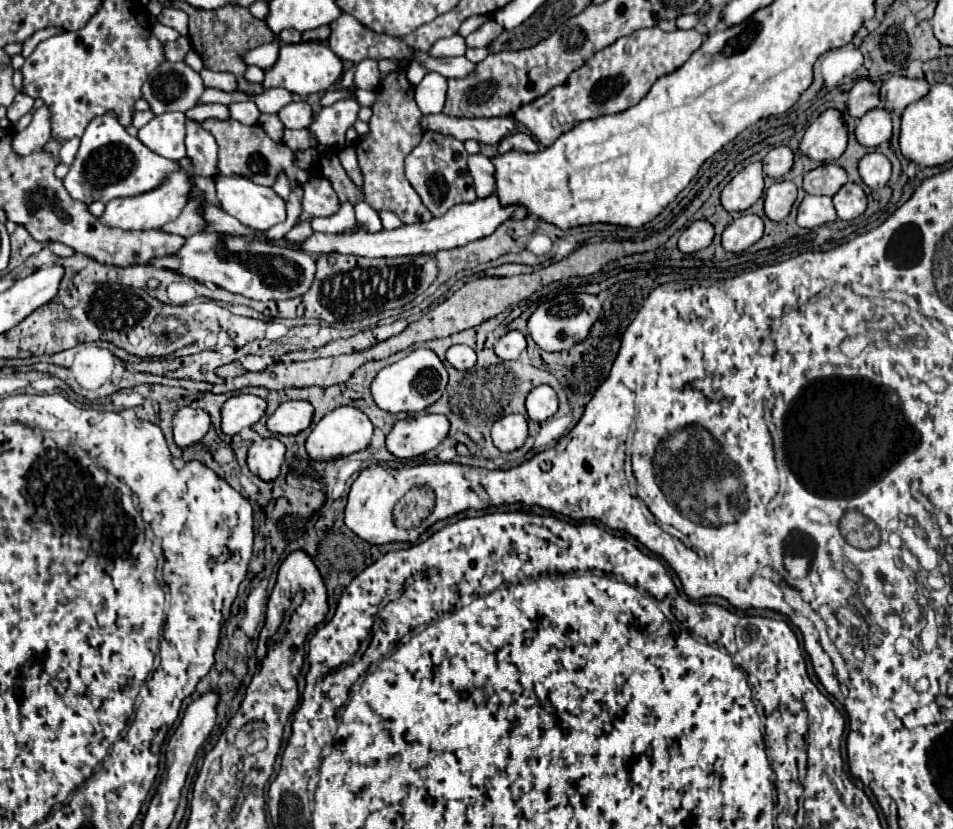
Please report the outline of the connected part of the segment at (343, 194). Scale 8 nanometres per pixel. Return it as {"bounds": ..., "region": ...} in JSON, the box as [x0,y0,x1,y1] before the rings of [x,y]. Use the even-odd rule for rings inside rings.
{"bounds":[317,70,433,224],"region":[[[405,70],[389,72],[387,76],[383,76],[379,88],[375,90],[377,100],[371,106],[373,116],[369,120],[369,132],[355,142],[355,152],[357,152],[361,174],[363,174],[361,188],[355,186],[353,180],[343,170],[335,148],[329,150],[329,162],[327,160],[317,162],[317,176],[323,176],[333,184],[337,196],[339,196],[339,204],[367,202],[371,208],[375,208],[379,212],[389,210],[389,212],[397,214],[403,224],[417,224],[417,222],[425,222],[425,220],[433,218],[433,214],[429,214],[429,210],[421,202],[419,194],[413,190],[413,186],[405,178],[405,168],[403,168],[405,156],[417,146],[417,142],[421,142],[421,136],[423,136],[423,126],[421,126],[423,114],[421,114],[421,110],[417,110],[413,90],[415,88],[407,80]]]}

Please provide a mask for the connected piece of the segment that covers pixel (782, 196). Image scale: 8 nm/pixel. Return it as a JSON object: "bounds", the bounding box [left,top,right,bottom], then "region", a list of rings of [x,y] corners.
{"bounds":[765,180,797,222],"region":[[[789,180],[775,182],[765,192],[765,214],[767,214],[767,218],[775,220],[775,222],[787,218],[795,198],[797,198],[797,188],[793,182],[789,182]]]}

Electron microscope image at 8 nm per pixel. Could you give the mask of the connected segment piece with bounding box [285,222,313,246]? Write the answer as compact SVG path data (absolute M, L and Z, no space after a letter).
M303 222L303 224L293 226L291 232L287 232L285 240L287 242L293 242L297 246L297 242L305 242L305 238L309 238L309 234L313 234L313 230L311 230L311 226L307 222Z

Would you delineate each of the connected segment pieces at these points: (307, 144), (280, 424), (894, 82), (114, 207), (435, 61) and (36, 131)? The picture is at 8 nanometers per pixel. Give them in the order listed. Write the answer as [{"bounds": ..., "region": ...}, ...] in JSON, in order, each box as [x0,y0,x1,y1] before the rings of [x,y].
[{"bounds":[285,130,315,150],"region":[[[285,130],[285,144],[291,150],[305,150],[315,146],[315,140],[307,130]]]},{"bounds":[267,400,313,434],"region":[[[289,400],[283,402],[269,418],[267,428],[273,434],[299,434],[309,428],[313,418],[313,406],[305,400]]]},{"bounds":[881,76,929,112],"region":[[[891,76],[881,84],[881,102],[883,108],[889,112],[901,112],[915,100],[923,98],[929,92],[929,84],[921,78],[907,78],[907,76]]]},{"bounds":[99,156,193,230],"region":[[[185,156],[179,160],[179,170],[169,174],[165,178],[165,182],[161,182],[161,186],[157,186],[157,190],[149,190],[149,192],[137,194],[133,198],[115,198],[115,200],[107,202],[105,214],[99,220],[107,226],[117,226],[123,230],[157,230],[181,214],[183,206],[187,204],[191,184],[193,184],[193,164]]]},{"bounds":[413,52,477,78],"region":[[[415,52],[413,58],[419,60],[427,70],[439,72],[445,78],[465,78],[465,76],[469,76],[477,68],[477,64],[469,62],[465,56],[457,56],[457,58],[431,58],[431,56],[427,56],[427,52]]]},{"bounds":[13,106,51,156],"region":[[[41,106],[41,108],[35,110],[35,120],[31,120],[31,126],[27,126],[23,132],[15,134],[13,150],[17,154],[25,156],[25,154],[31,154],[37,148],[43,148],[49,138],[51,138],[49,108]]]}]

